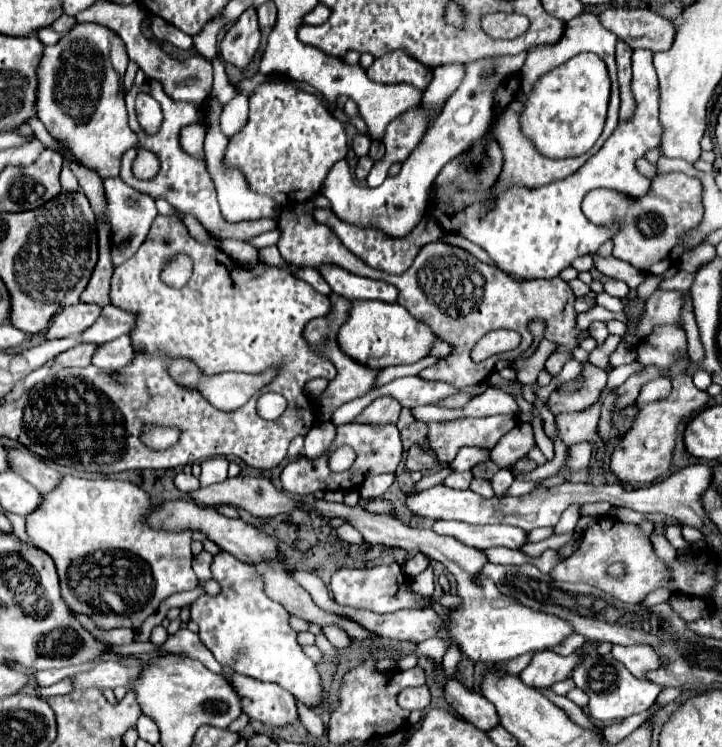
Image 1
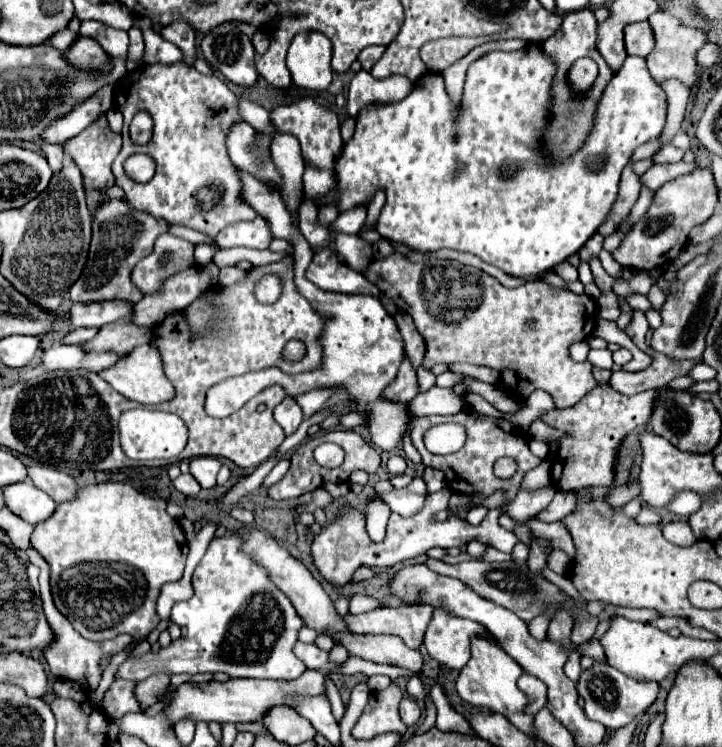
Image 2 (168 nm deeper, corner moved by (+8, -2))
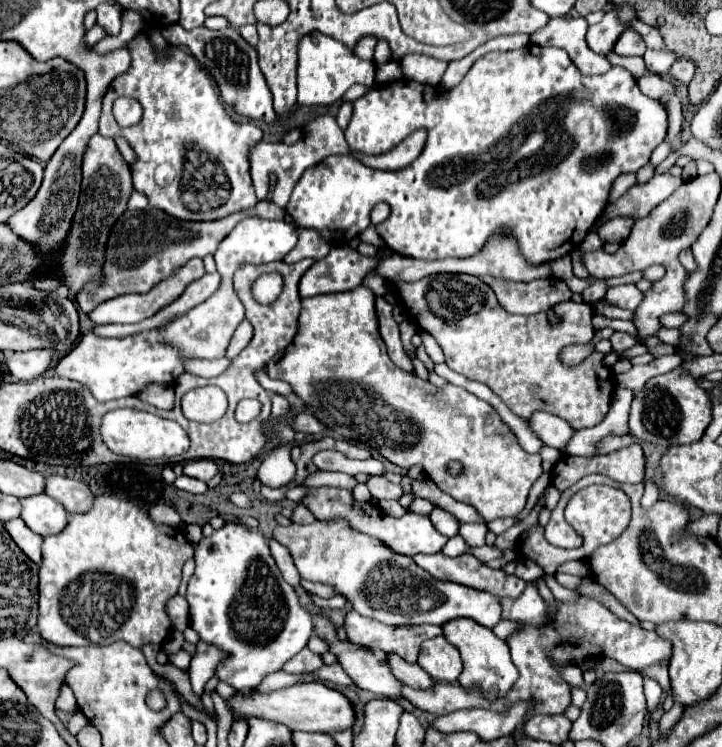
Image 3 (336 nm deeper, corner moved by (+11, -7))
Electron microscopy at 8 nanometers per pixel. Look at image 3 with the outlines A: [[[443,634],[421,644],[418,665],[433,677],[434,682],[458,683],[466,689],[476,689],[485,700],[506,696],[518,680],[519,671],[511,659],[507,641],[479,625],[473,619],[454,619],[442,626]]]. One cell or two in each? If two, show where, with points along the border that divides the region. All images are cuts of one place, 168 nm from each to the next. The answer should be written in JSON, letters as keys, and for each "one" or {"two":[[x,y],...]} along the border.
{"A":{"two":[[443,633],[457,648],[461,657],[462,669],[456,678],[457,682]]}}

